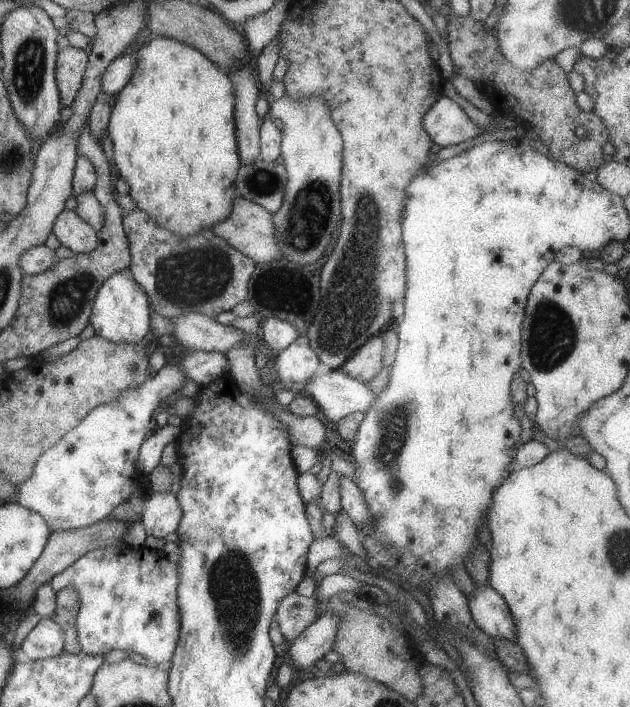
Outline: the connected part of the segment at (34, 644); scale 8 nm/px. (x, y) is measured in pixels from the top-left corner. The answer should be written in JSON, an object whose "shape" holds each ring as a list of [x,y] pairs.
{"shape":[[[44,617],[23,640],[19,656],[30,661],[59,656],[65,651],[65,635],[62,628],[51,618]]]}

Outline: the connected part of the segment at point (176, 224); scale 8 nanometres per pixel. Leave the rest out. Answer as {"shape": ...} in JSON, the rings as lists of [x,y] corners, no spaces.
{"shape":[[[153,36],[136,52],[132,78],[113,102],[108,133],[114,146],[114,169],[130,186],[136,207],[182,238],[211,229],[232,212],[234,182],[241,166],[235,105],[234,86],[227,72],[194,46],[168,36]]]}

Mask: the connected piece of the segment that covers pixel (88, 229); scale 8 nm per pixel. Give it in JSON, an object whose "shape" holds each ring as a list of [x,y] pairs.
{"shape":[[[64,210],[53,225],[53,234],[61,246],[74,253],[89,254],[97,246],[97,231],[75,211]]]}

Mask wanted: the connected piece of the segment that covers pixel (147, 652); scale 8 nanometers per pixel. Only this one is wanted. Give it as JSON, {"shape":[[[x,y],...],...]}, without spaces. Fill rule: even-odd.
{"shape":[[[122,545],[92,550],[78,558],[64,572],[56,574],[49,582],[54,593],[74,586],[79,600],[76,629],[81,651],[88,656],[103,656],[112,650],[126,650],[142,655],[149,664],[172,661],[178,645],[180,610],[178,608],[178,565],[170,562],[163,551],[147,547],[128,548]]]}

